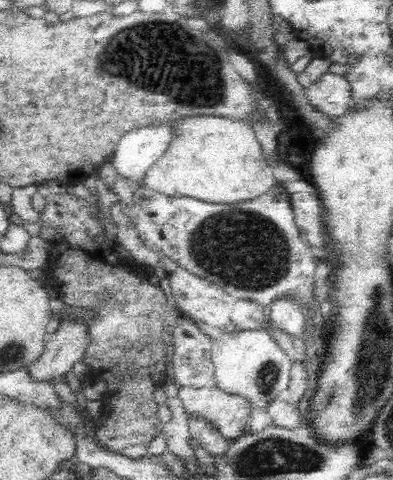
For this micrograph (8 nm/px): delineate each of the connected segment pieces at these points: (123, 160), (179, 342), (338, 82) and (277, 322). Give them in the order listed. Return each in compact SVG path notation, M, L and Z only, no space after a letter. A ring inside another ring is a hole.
M172 123L140 128L124 134L109 162L116 175L126 182L138 182L146 189L146 171L158 162L173 140Z
M181 318L170 332L173 345L173 371L179 387L215 386L215 370L211 359L213 334L191 319Z
M326 72L308 88L304 96L326 118L344 115L352 103L351 84L345 76Z
M278 299L271 304L268 321L271 326L290 337L301 339L306 332L304 312L288 299Z

